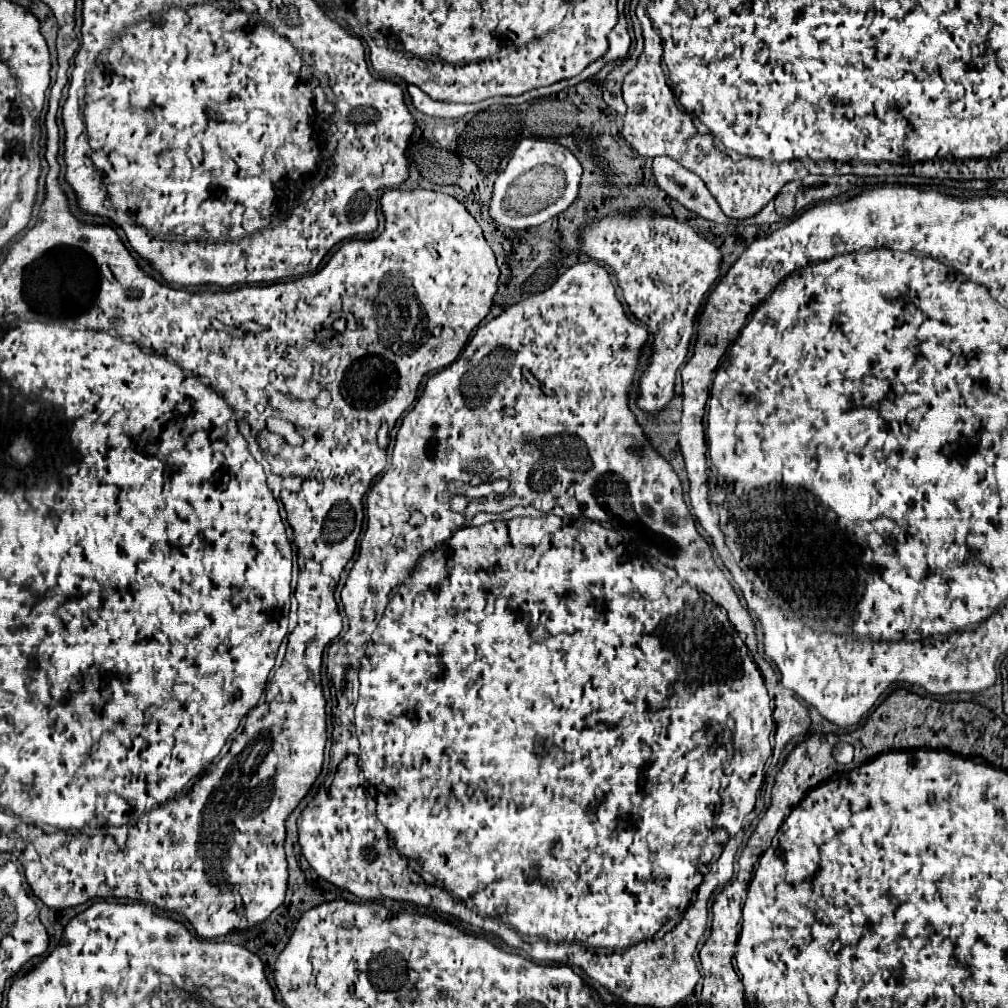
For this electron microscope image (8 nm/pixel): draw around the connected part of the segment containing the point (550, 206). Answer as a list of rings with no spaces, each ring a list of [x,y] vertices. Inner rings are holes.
[[[521,139],[507,169],[495,181],[489,205],[493,221],[511,229],[531,229],[545,223],[577,199],[581,173],[579,161],[567,147],[545,139]]]

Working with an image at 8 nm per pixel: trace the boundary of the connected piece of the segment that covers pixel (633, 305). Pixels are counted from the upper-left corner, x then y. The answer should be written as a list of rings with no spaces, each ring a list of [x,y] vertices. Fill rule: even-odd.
[[[639,209],[631,219],[605,217],[597,225],[583,229],[581,243],[583,253],[597,261],[605,261],[615,269],[629,309],[653,335],[655,355],[641,377],[639,407],[651,413],[659,411],[673,397],[675,373],[685,361],[689,343],[696,332],[695,315],[701,307],[703,295],[719,275],[721,253],[689,225],[671,217],[663,219],[649,209]]]

